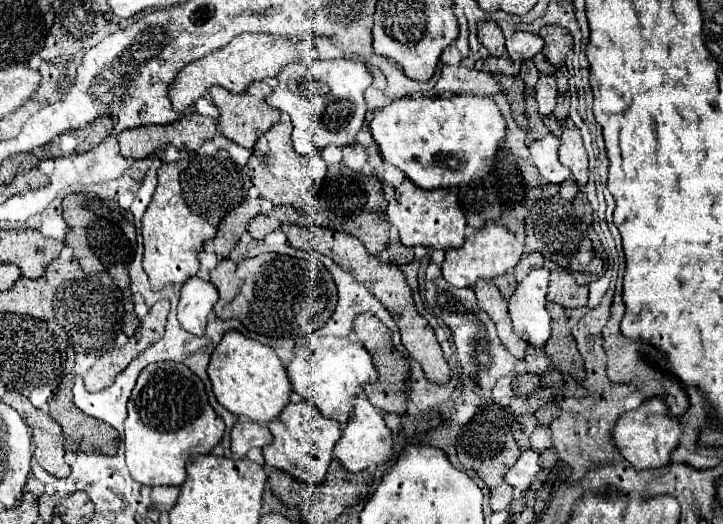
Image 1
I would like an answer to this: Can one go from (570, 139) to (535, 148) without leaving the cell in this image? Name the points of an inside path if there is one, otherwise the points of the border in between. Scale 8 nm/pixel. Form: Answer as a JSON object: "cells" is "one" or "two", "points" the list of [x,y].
{"cells":"two","points":[[560,137],[558,157],[563,166],[566,166],[567,168],[571,169],[571,178]]}

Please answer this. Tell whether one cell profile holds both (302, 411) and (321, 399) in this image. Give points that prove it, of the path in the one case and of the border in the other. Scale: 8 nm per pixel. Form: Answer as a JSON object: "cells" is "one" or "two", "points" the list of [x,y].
{"cells":"two","points":[[304,399],[313,404],[323,416],[334,418],[343,426]]}

